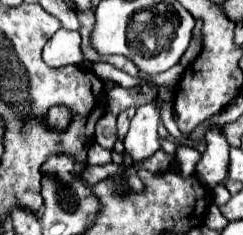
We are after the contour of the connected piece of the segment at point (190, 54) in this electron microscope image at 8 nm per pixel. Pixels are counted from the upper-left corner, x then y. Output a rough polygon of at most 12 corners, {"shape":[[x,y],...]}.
{"shape":[[203,36],[193,37],[179,63],[186,68],[199,55]]}

